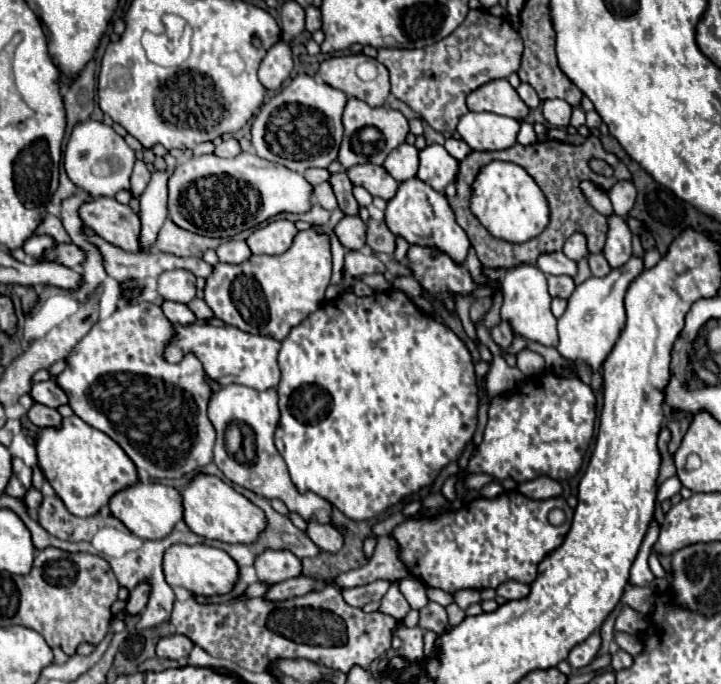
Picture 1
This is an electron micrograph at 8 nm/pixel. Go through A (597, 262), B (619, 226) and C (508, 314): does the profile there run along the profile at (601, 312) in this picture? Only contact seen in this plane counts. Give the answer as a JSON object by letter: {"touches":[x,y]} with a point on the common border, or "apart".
{"A":{"touches":[602,276]},"B":{"touches":[623,264]},"C":{"touches":[557,332]}}

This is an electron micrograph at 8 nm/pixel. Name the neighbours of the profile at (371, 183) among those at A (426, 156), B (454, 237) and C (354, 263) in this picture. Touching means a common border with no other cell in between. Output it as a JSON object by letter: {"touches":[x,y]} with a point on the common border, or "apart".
{"A":"apart","B":{"touches":[395,194]},"C":"apart"}

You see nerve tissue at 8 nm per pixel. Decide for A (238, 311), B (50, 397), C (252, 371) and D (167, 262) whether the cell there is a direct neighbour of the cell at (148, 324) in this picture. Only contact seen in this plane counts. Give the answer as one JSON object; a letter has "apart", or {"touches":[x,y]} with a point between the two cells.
{"A":"apart","B":{"touches":[63,390]},"C":{"touches":[184,355]},"D":{"touches":[149,301]}}

